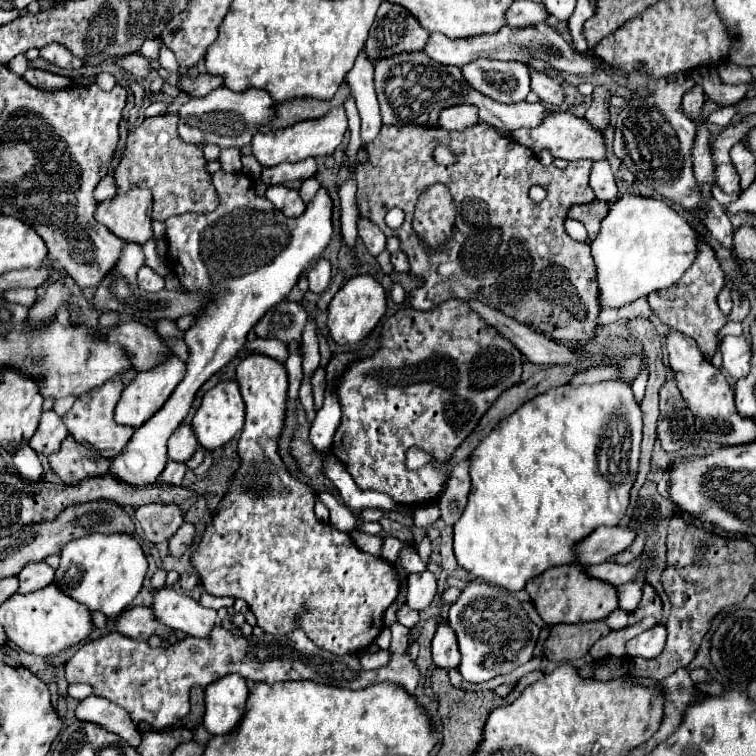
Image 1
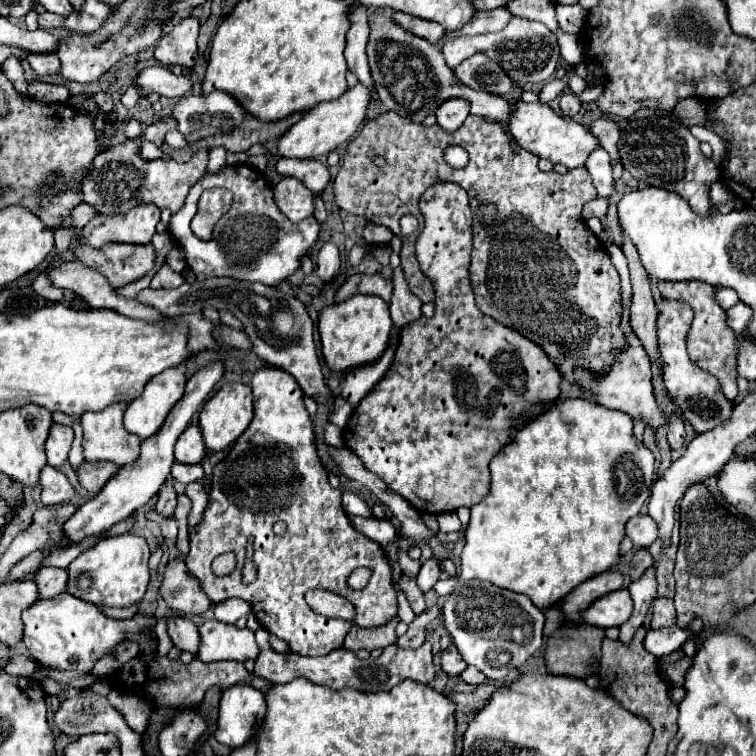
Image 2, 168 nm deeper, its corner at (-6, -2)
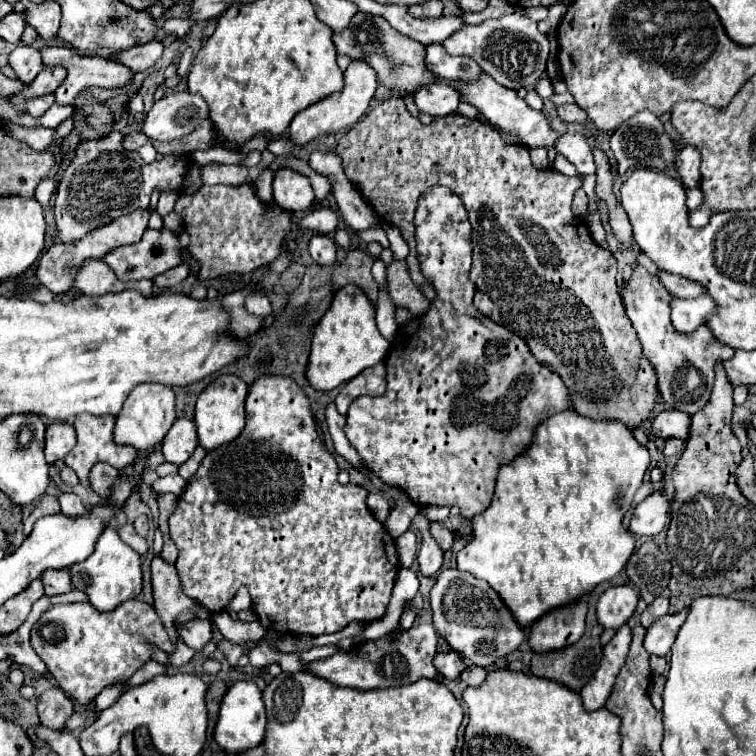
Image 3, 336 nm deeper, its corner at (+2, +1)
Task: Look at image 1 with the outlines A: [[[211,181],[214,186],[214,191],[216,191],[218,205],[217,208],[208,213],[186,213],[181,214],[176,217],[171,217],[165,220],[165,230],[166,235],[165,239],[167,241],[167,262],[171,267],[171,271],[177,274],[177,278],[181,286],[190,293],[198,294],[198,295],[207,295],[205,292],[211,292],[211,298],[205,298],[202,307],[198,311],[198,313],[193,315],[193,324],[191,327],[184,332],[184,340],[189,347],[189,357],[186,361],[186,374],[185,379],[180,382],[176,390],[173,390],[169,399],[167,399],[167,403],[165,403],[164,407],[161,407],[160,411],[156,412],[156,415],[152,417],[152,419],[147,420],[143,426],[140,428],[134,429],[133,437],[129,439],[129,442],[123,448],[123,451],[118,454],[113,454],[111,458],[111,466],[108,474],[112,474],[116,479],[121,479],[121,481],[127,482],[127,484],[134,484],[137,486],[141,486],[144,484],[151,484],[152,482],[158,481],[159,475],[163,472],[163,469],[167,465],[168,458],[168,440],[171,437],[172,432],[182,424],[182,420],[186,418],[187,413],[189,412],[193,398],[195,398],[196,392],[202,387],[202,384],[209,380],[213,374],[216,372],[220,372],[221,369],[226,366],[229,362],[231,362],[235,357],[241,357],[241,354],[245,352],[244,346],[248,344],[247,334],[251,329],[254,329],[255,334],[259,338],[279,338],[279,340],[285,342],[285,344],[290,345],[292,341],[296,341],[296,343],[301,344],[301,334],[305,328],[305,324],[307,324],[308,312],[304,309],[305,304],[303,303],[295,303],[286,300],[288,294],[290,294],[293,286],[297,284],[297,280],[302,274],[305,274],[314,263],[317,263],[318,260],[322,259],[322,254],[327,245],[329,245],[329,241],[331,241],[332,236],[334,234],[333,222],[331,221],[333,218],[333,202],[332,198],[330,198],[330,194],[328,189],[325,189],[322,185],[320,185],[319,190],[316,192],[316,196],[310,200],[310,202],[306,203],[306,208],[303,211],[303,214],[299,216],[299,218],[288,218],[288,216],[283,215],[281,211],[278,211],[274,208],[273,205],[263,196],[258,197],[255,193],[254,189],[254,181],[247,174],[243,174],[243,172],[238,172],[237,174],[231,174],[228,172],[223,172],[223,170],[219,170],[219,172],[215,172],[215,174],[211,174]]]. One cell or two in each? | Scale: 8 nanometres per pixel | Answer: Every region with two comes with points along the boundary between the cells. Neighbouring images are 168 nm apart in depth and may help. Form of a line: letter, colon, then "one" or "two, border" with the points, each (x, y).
A: two, border (285, 299), (272, 307), (254, 328)

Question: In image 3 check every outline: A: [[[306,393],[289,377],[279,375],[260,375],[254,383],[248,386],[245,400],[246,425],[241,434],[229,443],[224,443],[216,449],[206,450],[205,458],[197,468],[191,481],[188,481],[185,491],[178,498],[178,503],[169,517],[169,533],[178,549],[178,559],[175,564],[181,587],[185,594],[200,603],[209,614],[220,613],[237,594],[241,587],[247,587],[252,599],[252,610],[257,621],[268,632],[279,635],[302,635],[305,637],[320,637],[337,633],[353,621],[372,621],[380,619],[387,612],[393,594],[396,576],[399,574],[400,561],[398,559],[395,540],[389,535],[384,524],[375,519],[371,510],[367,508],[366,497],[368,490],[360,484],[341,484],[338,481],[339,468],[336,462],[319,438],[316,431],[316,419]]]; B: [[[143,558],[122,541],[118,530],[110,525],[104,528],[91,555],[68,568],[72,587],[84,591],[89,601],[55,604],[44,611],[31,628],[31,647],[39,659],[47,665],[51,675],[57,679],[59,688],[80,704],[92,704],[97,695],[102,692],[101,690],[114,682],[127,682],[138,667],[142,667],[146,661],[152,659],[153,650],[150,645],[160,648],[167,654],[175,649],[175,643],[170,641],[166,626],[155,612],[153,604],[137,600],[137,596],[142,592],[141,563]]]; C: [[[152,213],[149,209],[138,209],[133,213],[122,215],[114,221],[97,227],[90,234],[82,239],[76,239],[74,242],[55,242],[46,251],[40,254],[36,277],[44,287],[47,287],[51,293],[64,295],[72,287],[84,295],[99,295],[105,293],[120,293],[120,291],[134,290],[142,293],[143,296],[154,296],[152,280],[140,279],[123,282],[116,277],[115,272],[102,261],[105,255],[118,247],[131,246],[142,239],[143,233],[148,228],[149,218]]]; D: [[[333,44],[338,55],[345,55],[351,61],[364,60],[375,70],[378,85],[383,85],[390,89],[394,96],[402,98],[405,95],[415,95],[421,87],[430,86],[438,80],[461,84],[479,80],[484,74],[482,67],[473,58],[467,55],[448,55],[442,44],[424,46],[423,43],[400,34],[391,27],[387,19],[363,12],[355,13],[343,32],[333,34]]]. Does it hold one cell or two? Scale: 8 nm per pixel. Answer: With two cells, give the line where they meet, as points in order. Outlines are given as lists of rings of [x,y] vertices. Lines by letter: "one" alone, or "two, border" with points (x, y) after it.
A: one
B: two, border (136, 598), (124, 600), (113, 609), (105, 611), (92, 606), (88, 601)
C: two, border (101, 259), (87, 258), (77, 266), (72, 271), (72, 286)
D: two, border (426, 46), (425, 64), (438, 79)

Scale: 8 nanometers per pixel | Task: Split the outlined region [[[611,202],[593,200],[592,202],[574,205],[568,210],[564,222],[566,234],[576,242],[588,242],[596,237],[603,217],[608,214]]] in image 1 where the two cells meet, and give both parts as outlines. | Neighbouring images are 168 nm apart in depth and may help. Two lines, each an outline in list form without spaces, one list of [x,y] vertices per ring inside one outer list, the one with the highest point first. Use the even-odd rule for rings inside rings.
[[[593,200],[592,202],[574,205],[568,210],[567,217],[581,222],[587,229],[588,241],[596,237],[598,228],[600,228],[603,217],[608,214],[611,202]]]
[[[566,217],[564,228],[566,234],[572,237],[572,240],[575,240],[576,242],[588,242],[587,229],[581,224],[581,222]]]

